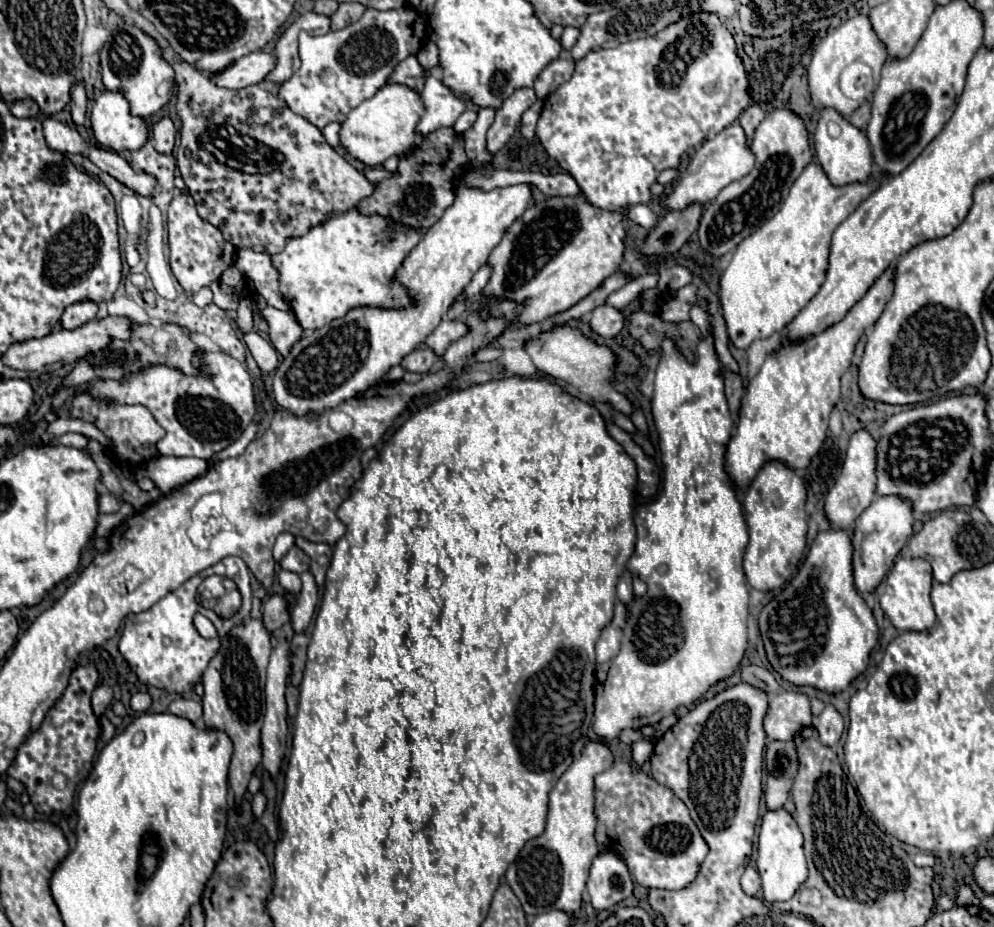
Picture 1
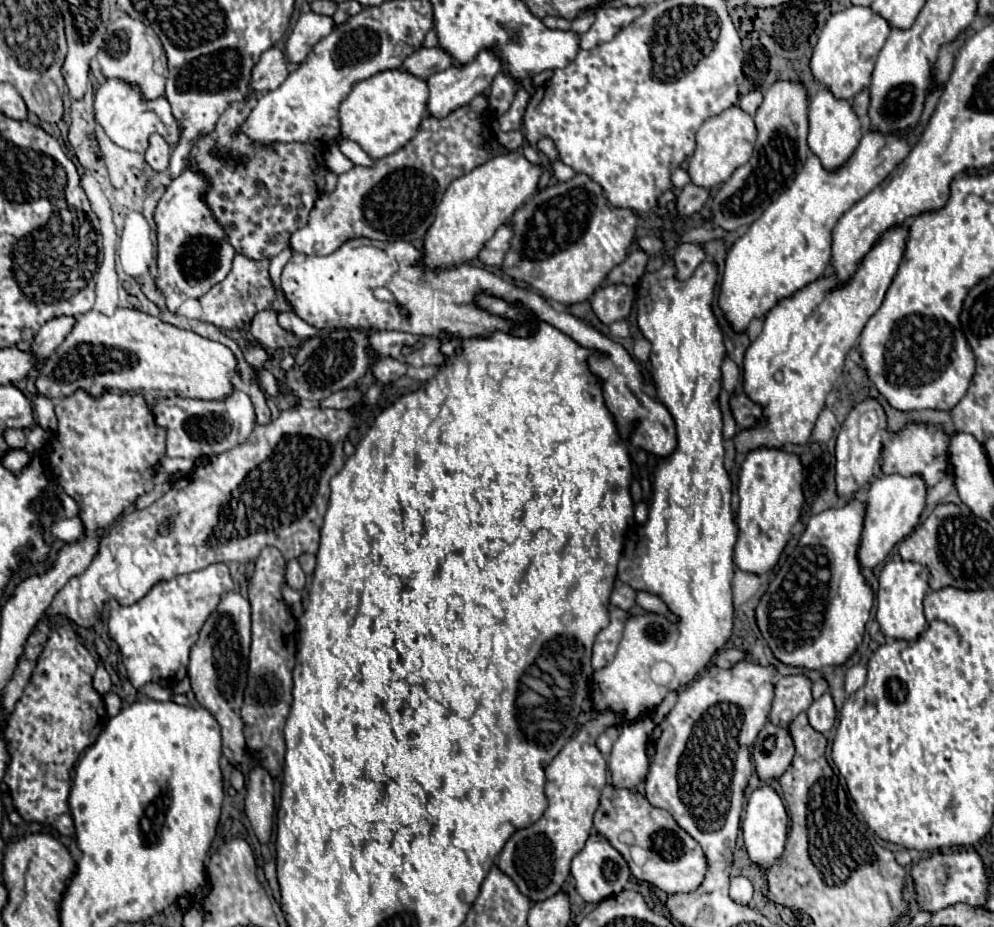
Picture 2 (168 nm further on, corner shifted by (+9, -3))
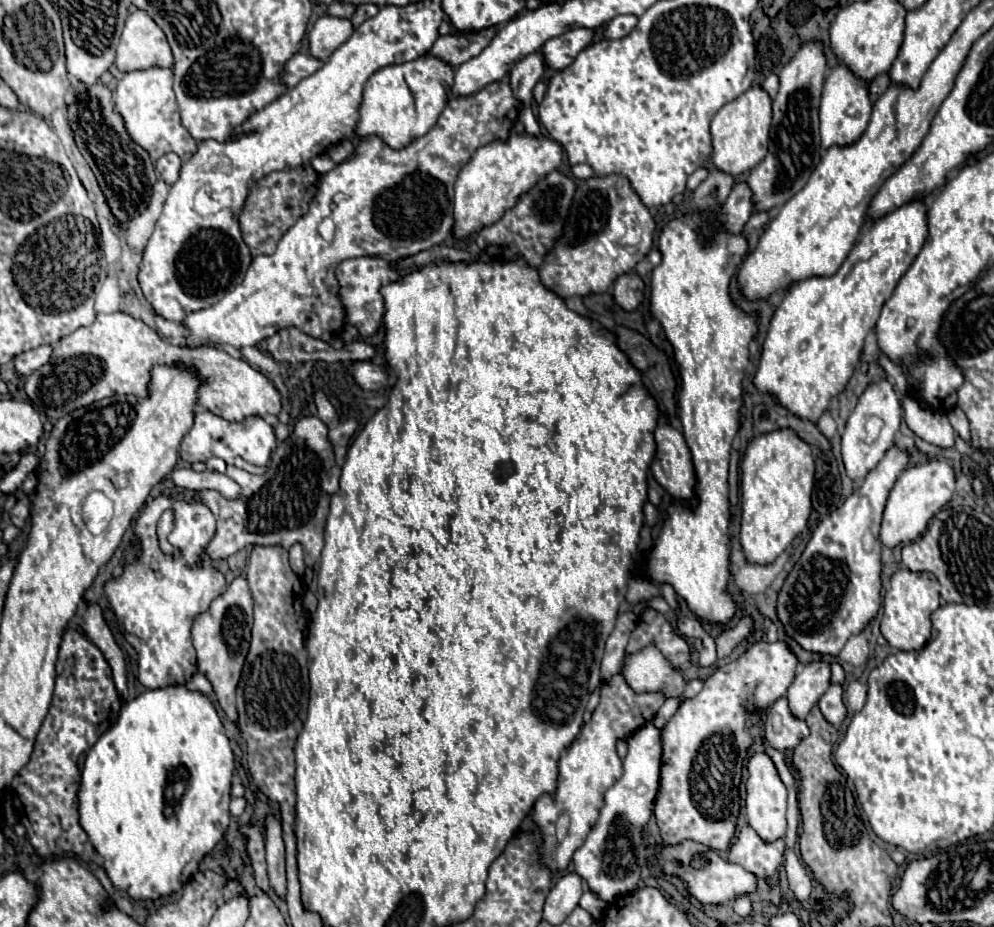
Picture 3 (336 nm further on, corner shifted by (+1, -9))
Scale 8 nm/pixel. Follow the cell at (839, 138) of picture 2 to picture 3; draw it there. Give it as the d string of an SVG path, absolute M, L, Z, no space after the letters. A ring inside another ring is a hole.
M837 64L831 68L825 86L823 86L823 100L819 106L819 120L821 120L821 146L847 146L847 142L855 142L859 134L863 134L863 126L867 126L867 118L871 116L871 98L869 86L861 78L857 78L847 66Z

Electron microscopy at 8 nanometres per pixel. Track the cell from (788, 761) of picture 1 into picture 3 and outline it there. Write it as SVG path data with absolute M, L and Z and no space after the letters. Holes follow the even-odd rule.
M783 696L775 700L765 714L765 736L773 748L785 752L793 750L803 738L809 736L809 726L791 712L789 702Z

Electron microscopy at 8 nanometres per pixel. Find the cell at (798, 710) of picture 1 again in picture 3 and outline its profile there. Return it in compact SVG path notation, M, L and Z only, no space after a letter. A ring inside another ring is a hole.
M817 660L817 662L801 664L793 684L787 690L791 712L799 718L805 718L811 706L817 704L823 692L829 688L829 682L831 682L829 662Z

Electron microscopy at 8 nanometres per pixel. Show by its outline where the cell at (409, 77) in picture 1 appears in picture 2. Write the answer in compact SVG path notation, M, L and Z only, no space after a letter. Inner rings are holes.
M419 48L403 62L401 70L425 80L427 76L447 70L451 66L453 66L453 60L441 48Z

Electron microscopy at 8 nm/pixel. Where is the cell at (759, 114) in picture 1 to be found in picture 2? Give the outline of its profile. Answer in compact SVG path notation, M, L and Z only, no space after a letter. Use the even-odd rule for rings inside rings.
M751 90L749 94L741 96L741 100L739 100L739 108L741 108L741 110L745 110L749 116L753 116L753 114L755 114L755 110L757 110L757 106L761 104L761 100L763 100L761 90Z

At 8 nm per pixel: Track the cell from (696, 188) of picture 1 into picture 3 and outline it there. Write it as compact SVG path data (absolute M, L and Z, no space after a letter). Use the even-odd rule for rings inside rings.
M751 86L747 92L727 102L711 122L713 136L713 162L719 170L739 176L757 166L767 154L769 128L771 128L771 96L761 86Z

